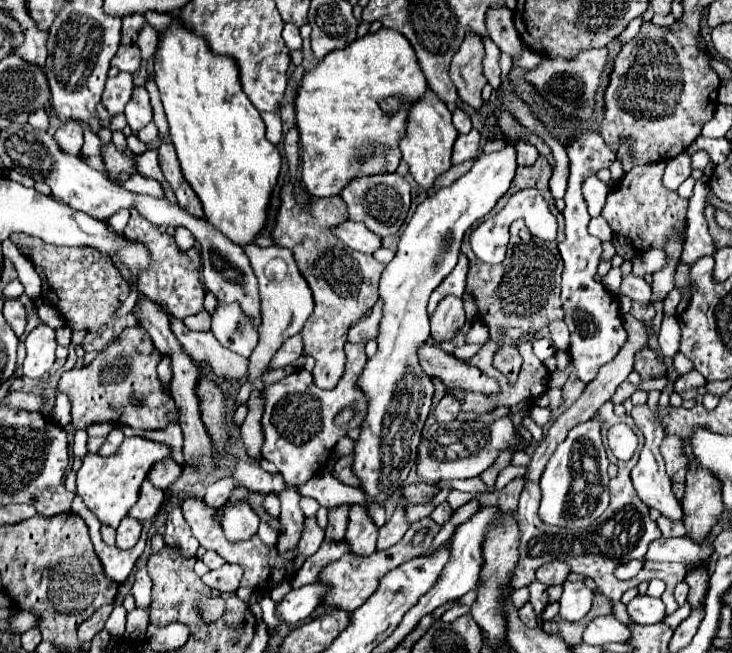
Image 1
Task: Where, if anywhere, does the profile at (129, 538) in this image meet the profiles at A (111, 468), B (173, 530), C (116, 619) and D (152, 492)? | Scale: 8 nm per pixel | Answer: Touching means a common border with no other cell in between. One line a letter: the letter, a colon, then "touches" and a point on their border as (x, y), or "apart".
A: touches (121, 520)
B: apart
C: apart
D: touches (135, 518)

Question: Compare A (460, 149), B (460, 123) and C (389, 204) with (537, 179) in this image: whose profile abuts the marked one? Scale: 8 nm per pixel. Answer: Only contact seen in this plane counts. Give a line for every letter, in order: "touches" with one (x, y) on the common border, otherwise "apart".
A: apart
B: apart
C: apart

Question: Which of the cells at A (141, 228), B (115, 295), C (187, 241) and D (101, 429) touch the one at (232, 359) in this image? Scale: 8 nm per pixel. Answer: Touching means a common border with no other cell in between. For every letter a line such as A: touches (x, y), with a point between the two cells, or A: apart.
A: touches (174, 316)
B: apart
C: apart
D: apart

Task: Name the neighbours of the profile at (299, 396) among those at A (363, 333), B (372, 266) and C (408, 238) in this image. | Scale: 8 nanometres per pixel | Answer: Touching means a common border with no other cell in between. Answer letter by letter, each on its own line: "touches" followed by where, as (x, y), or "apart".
A: touches (355, 342)
B: touches (341, 375)
C: touches (363, 392)

